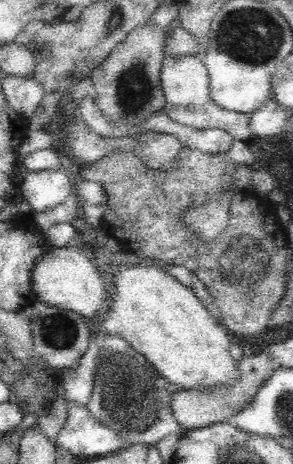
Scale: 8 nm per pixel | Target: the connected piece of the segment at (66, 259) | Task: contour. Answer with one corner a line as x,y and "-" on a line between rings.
49,246
44,254
36,258
32,272
32,287
39,305
64,308
86,316
90,322
94,322
96,312
105,307
109,300
109,292
106,291
100,269
84,256
84,252
71,246

